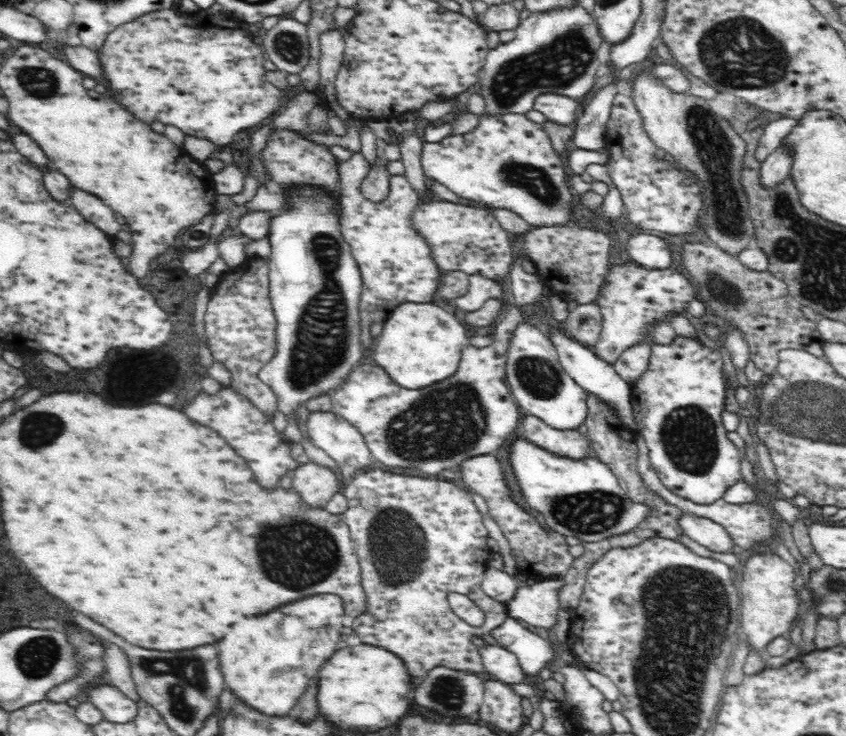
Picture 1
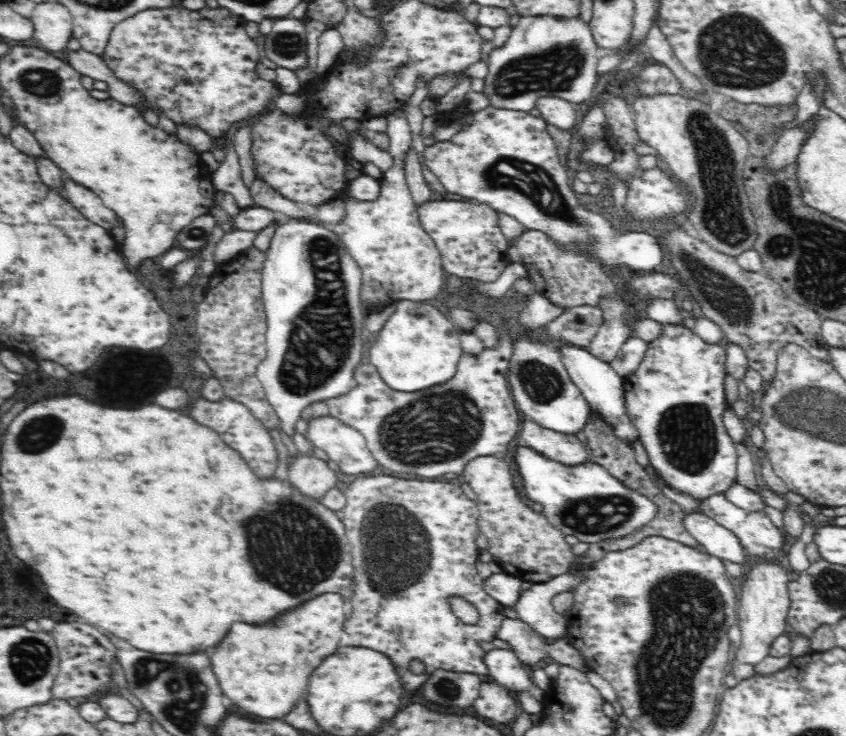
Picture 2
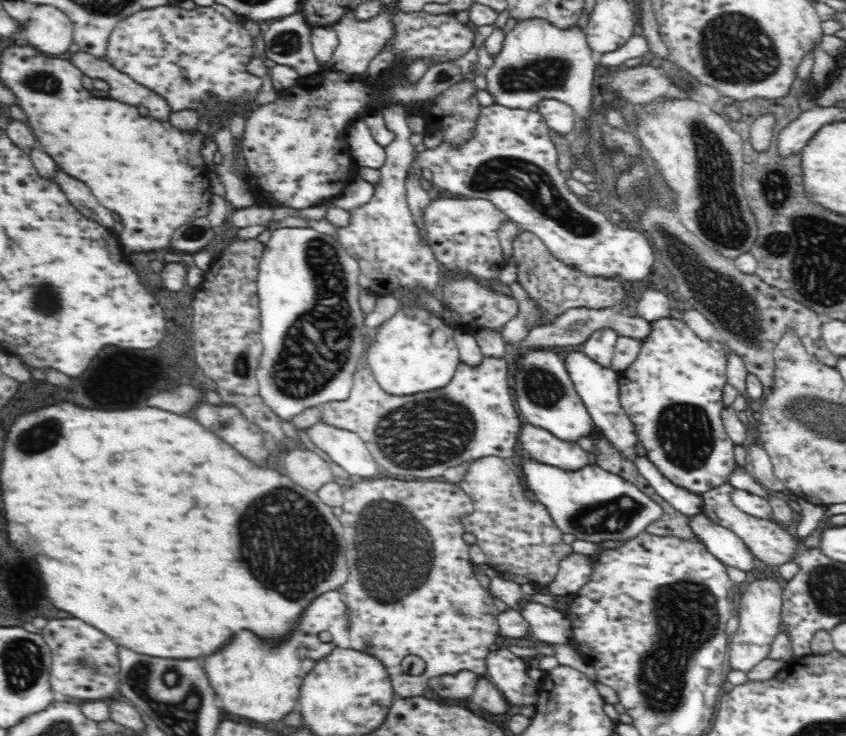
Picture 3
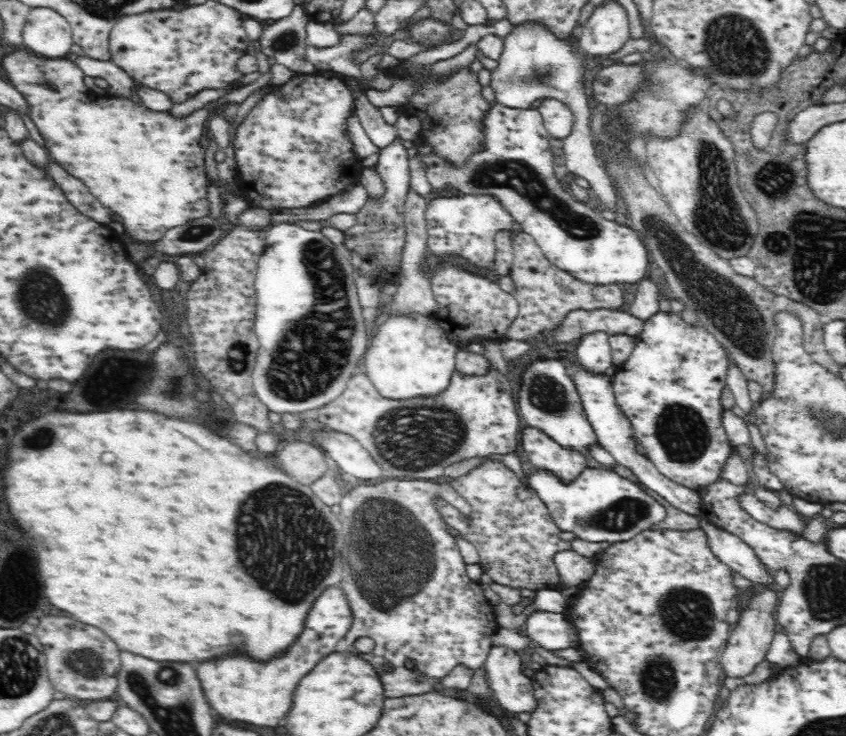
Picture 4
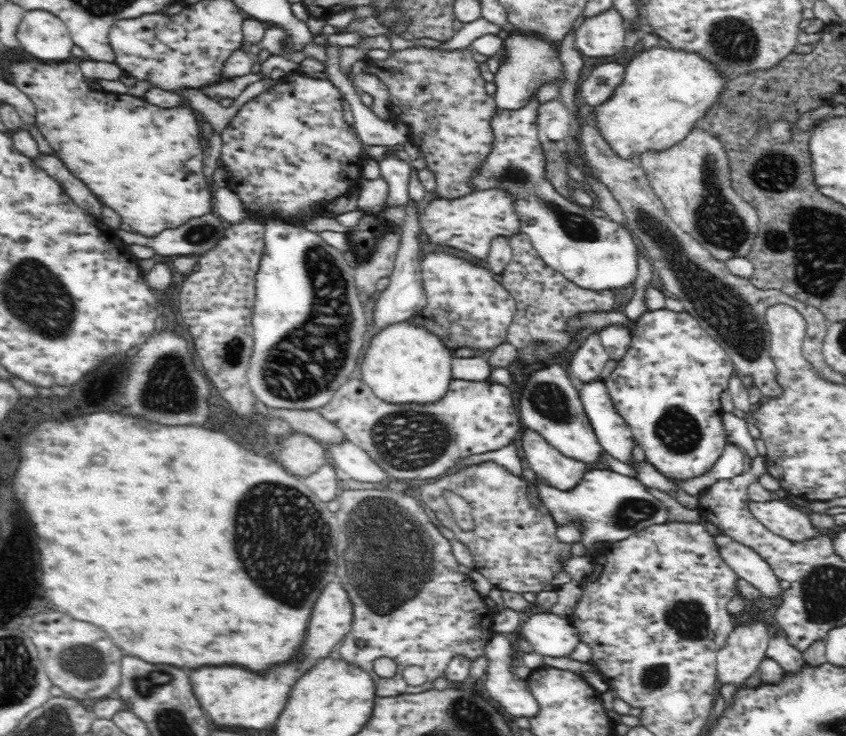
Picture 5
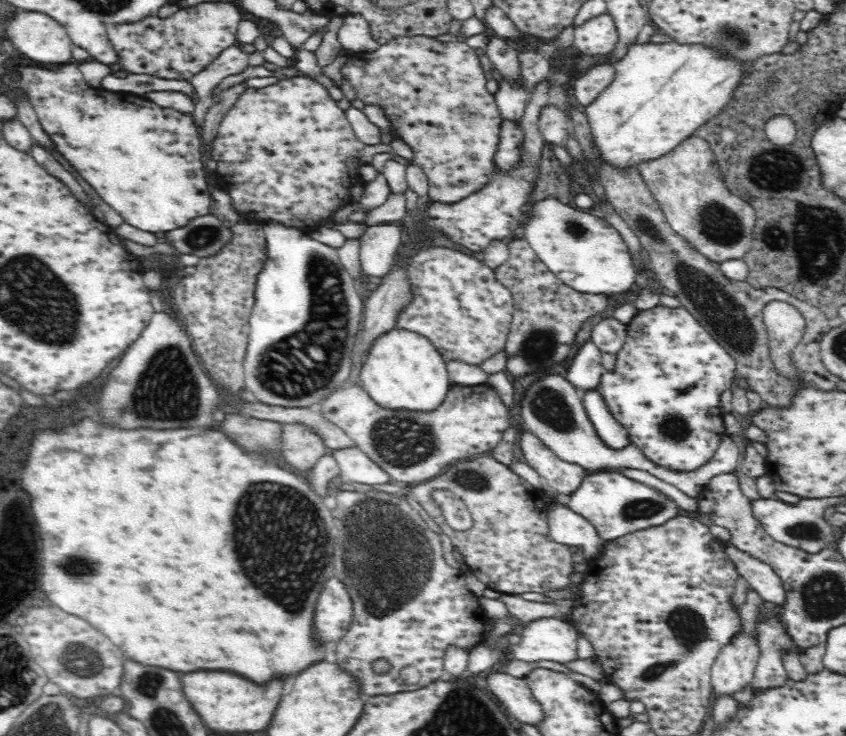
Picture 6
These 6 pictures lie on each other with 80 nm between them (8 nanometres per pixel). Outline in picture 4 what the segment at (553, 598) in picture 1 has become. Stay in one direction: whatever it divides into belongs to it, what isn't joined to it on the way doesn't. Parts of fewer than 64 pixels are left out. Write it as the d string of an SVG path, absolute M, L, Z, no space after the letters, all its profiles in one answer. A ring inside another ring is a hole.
M572 549L559 552L555 556L555 565L557 566L560 581L556 590L560 590L560 592L572 587L582 586L595 573L594 560L582 556ZM534 610L526 619L526 636L546 650L578 646L576 628L563 613Z

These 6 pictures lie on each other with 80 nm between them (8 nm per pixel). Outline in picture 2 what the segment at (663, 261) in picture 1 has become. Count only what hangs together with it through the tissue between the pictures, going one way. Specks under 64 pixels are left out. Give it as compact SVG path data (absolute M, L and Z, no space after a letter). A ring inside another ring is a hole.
M489 106L472 116L468 130L448 140L426 146L423 162L450 194L474 198L521 222L527 229L541 230L560 247L577 247L580 251L592 243L596 259L606 268L624 266L654 271L662 264L664 253L656 237L635 228L628 234L616 234L612 224L580 208L583 199L570 190L572 173L560 163L558 148L546 131L547 122L528 112Z

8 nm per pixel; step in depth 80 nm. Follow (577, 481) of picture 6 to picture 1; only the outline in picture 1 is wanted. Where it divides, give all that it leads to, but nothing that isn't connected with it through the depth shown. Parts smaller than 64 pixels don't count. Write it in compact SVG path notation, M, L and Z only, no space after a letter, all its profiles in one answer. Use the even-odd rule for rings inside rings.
M524 416L518 426L518 436L534 442L536 446L550 450L554 455L564 456L566 459L580 460L591 455L592 450L588 448L588 438L578 430L557 431L542 422L537 416Z

